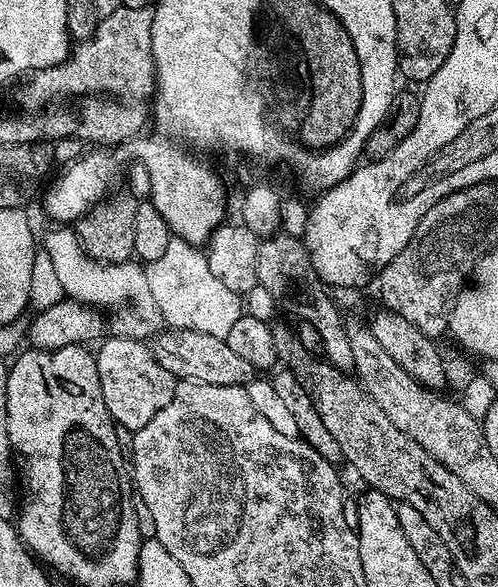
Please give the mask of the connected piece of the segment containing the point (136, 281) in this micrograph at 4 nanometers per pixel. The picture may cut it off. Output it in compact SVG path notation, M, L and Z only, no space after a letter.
M65 225L58 226L57 229L58 231L53 231L46 237L43 249L55 264L59 281L63 281L66 296L74 300L89 300L94 304L102 303L97 304L102 308L109 307L112 303L125 302L125 308L117 315L116 334L127 339L152 340L153 336L162 330L163 320L155 305L155 297L147 285L145 267L135 263L136 261L98 262L85 254L73 229Z

